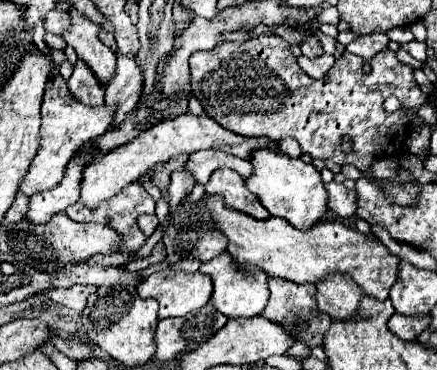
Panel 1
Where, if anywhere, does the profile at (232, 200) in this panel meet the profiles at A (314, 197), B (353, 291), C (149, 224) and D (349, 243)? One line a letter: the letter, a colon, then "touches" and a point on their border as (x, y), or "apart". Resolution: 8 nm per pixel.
A: touches (257, 198)
B: apart
C: apart
D: touches (236, 209)

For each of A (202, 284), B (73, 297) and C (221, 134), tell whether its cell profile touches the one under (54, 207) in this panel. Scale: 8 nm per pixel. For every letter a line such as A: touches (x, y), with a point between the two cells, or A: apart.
A: apart
B: apart
C: touches (80, 181)

